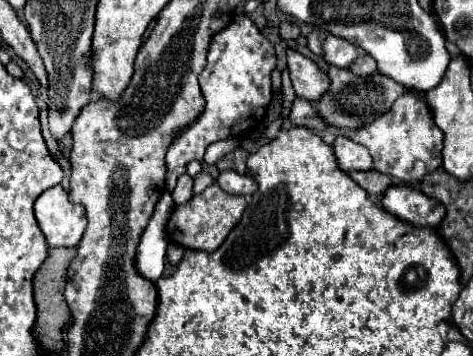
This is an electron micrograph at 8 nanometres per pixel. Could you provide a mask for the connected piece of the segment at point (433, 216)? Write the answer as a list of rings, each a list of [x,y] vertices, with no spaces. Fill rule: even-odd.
[[[391,186],[383,194],[381,206],[389,214],[417,228],[435,228],[443,218],[443,206],[411,186]]]

